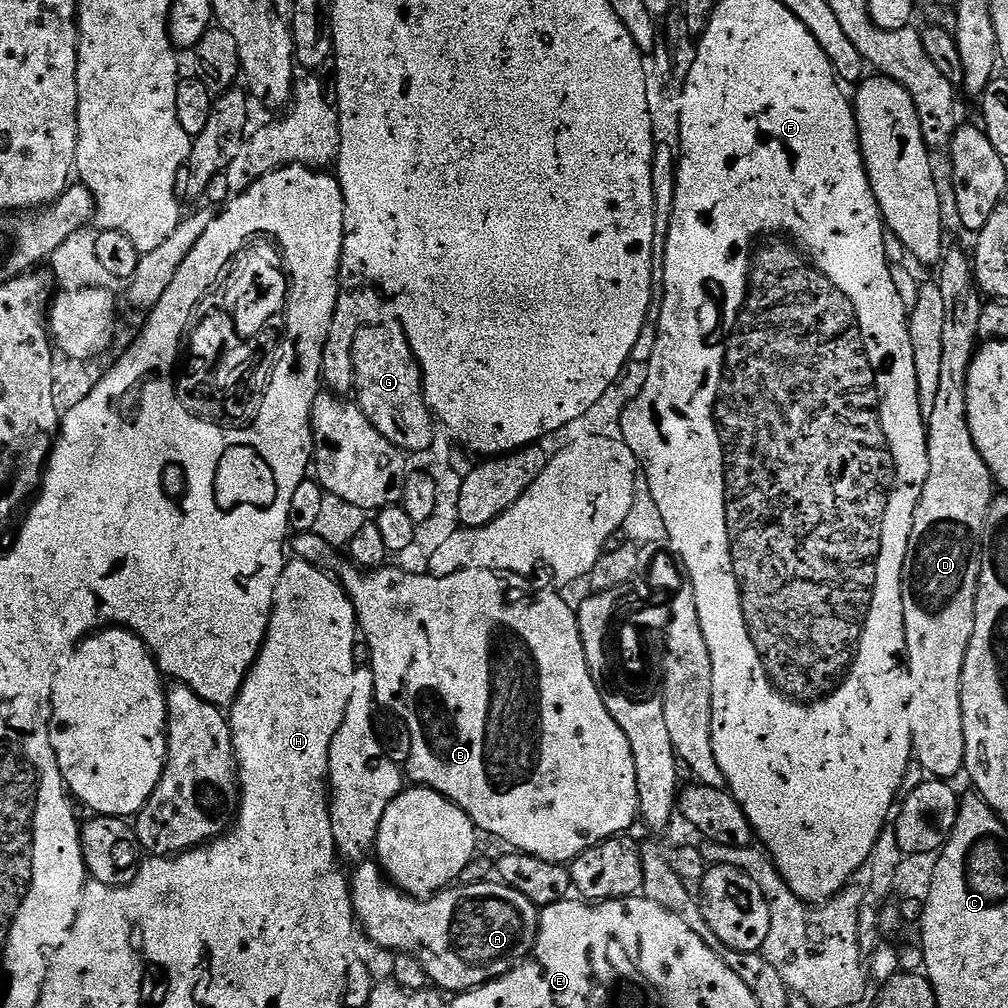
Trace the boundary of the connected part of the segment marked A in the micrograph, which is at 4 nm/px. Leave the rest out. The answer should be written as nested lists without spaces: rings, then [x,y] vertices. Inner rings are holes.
[[[368,858],[363,862],[355,865],[356,873],[351,873],[350,887],[352,890],[352,911],[354,920],[357,925],[364,927],[364,932],[377,944],[380,948],[397,948],[397,953],[407,954],[409,957],[416,957],[420,960],[421,965],[426,970],[429,981],[437,989],[443,990],[445,993],[459,994],[469,992],[471,988],[481,988],[483,984],[488,984],[492,980],[497,980],[499,976],[505,976],[511,968],[515,968],[517,964],[521,964],[523,960],[527,960],[532,955],[532,947],[536,944],[536,936],[540,932],[540,912],[538,905],[530,902],[530,898],[526,898],[526,894],[518,894],[518,890],[509,888],[503,882],[483,882],[479,884],[470,884],[466,886],[452,886],[447,890],[438,892],[434,896],[429,896],[427,899],[417,898],[408,895],[406,892],[400,891],[387,876],[384,875],[379,863],[375,859]]]

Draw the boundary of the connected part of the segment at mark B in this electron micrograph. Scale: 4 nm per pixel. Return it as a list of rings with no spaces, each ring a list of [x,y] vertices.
[[[345,563],[338,571],[338,579],[344,586],[344,592],[352,600],[363,643],[368,645],[374,700],[377,705],[385,704],[410,736],[412,745],[406,763],[406,776],[407,779],[408,776],[412,779],[409,781],[413,785],[434,790],[457,804],[483,835],[485,832],[488,836],[497,836],[502,843],[509,844],[509,849],[542,858],[551,864],[567,865],[596,844],[627,833],[628,827],[637,823],[640,803],[634,754],[630,750],[630,742],[626,742],[626,734],[622,734],[618,722],[614,722],[614,718],[610,718],[610,710],[606,710],[606,702],[586,662],[586,650],[582,646],[576,613],[567,599],[552,600],[552,596],[548,596],[544,604],[516,612],[516,608],[504,608],[500,584],[496,584],[496,580],[492,580],[486,570],[471,568],[449,576],[434,576],[408,573],[399,566],[383,566],[365,571],[351,563]]]

